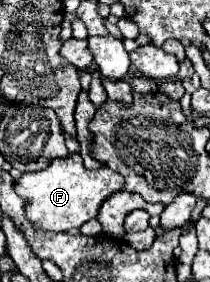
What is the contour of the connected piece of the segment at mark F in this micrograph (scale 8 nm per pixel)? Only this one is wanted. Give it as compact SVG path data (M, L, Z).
M70 154L60 160L54 160L48 168L40 172L22 174L22 178L16 180L16 192L28 200L28 220L36 228L50 232L68 232L70 228L80 228L84 222L96 218L102 202L110 194L122 190L122 186L124 178L120 178L120 174L112 172L106 166L98 170L86 170L80 154Z

